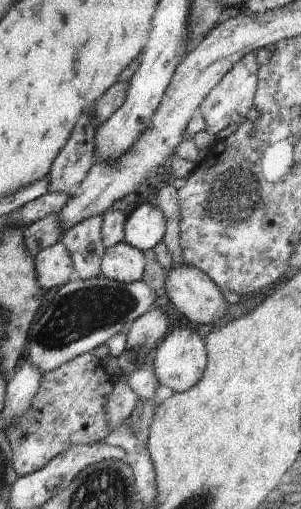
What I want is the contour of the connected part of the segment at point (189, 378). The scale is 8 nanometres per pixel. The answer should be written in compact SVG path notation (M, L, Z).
M175 328L160 341L152 355L153 372L158 383L171 388L173 393L185 392L199 382L207 366L207 350L204 339L190 328Z

